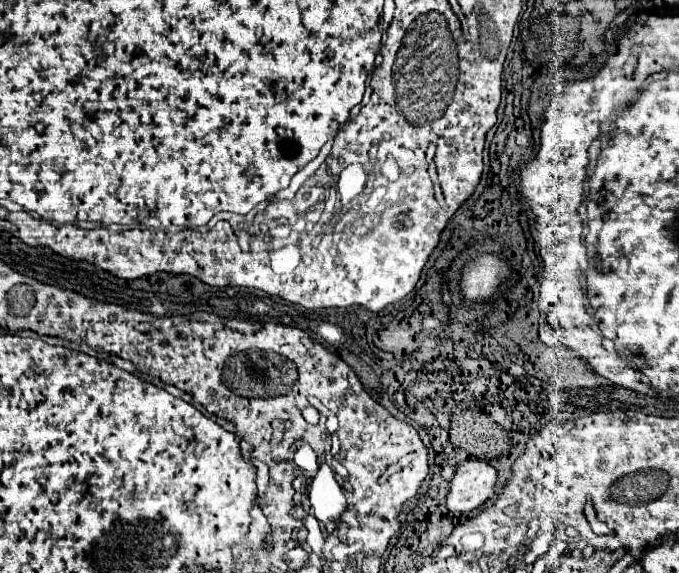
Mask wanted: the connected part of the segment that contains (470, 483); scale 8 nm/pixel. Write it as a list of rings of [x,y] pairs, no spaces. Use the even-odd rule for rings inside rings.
[[[465,460],[457,466],[447,494],[447,508],[471,512],[485,504],[497,488],[497,470],[483,460]]]

